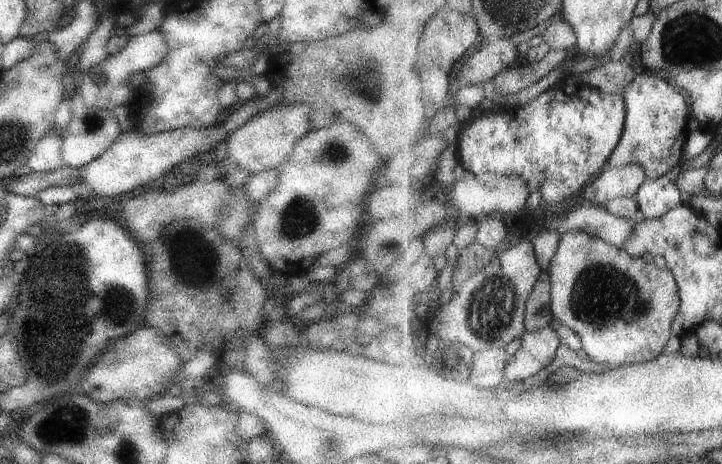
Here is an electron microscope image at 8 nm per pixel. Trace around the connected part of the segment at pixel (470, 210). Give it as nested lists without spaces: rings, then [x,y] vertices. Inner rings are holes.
[[[468,173],[463,180],[456,181],[445,193],[461,209],[464,220],[480,221],[488,216],[521,213],[527,208],[532,188],[528,186],[526,180],[516,175]]]

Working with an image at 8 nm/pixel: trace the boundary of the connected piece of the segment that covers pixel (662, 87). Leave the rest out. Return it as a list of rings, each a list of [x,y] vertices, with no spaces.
[[[651,72],[640,74],[636,82],[628,84],[622,92],[628,108],[626,130],[609,160],[610,167],[624,167],[628,164],[640,164],[646,168],[650,179],[660,180],[661,176],[672,172],[684,162],[684,148],[690,135],[690,104],[674,83],[665,74]]]

